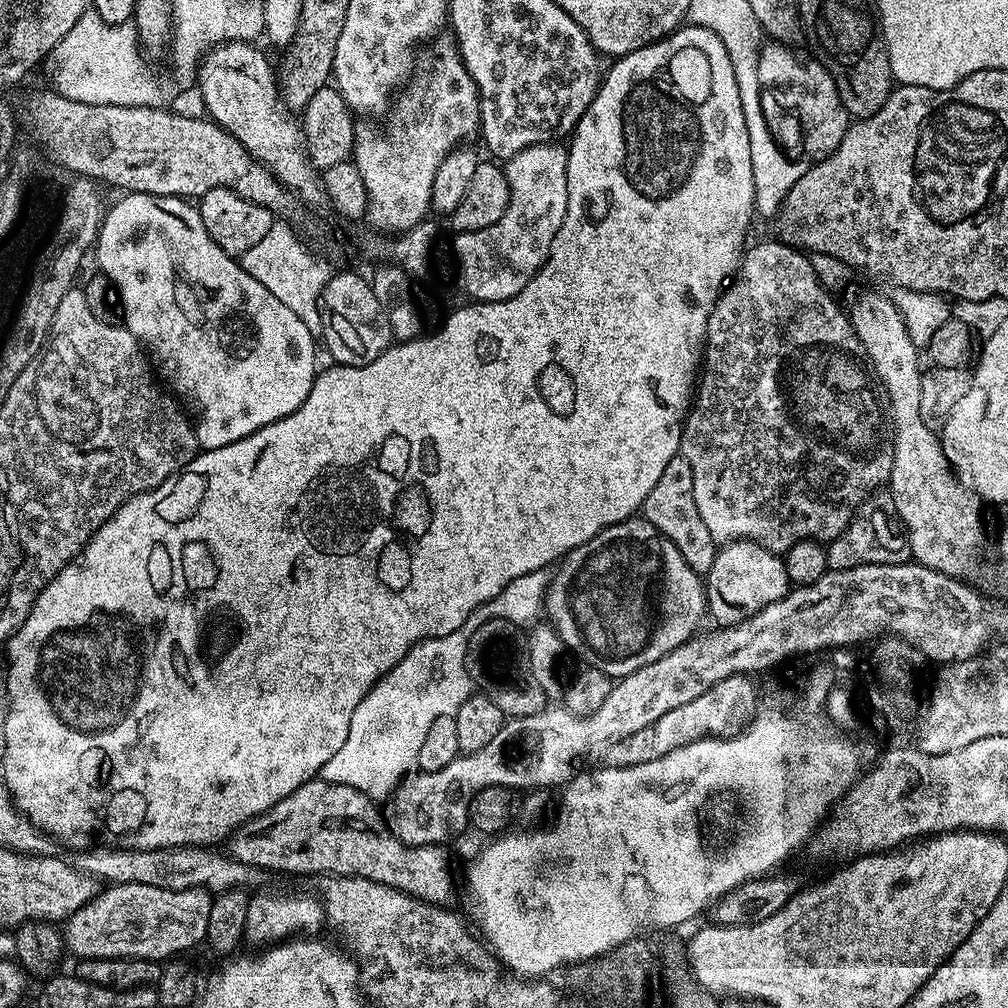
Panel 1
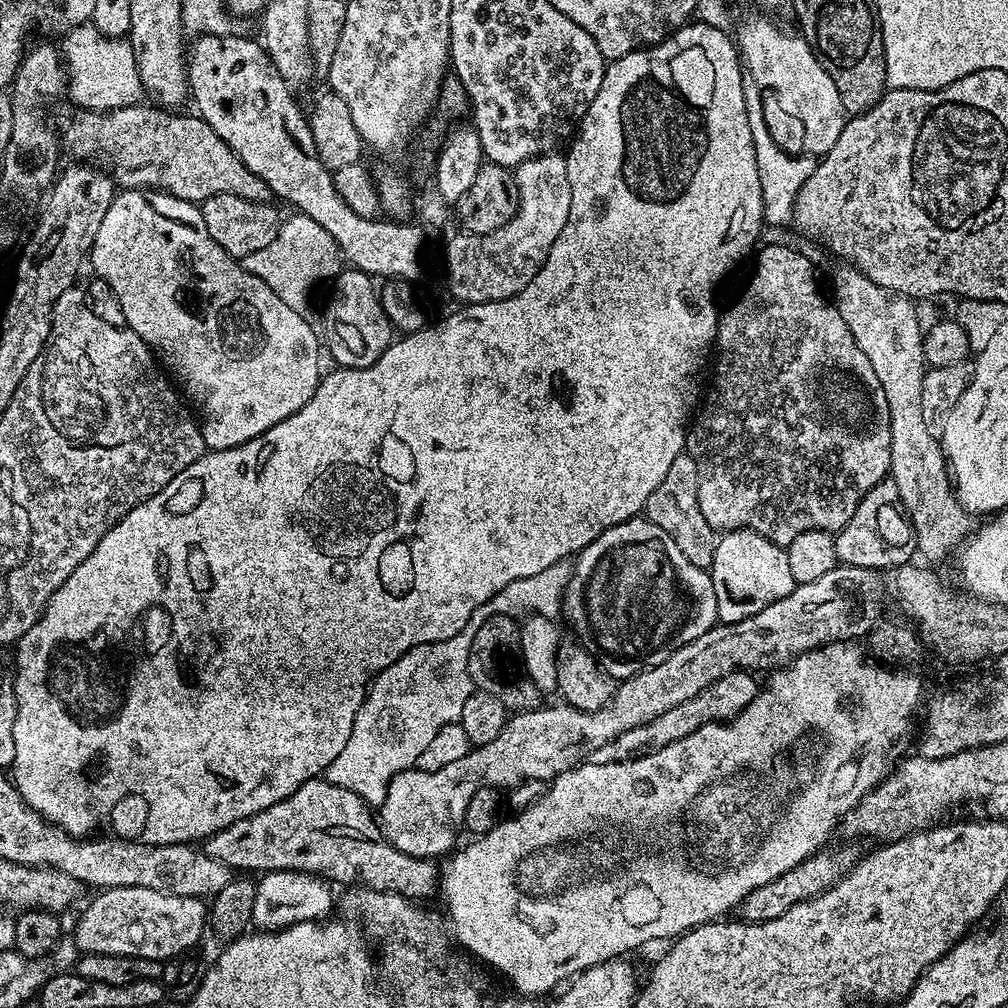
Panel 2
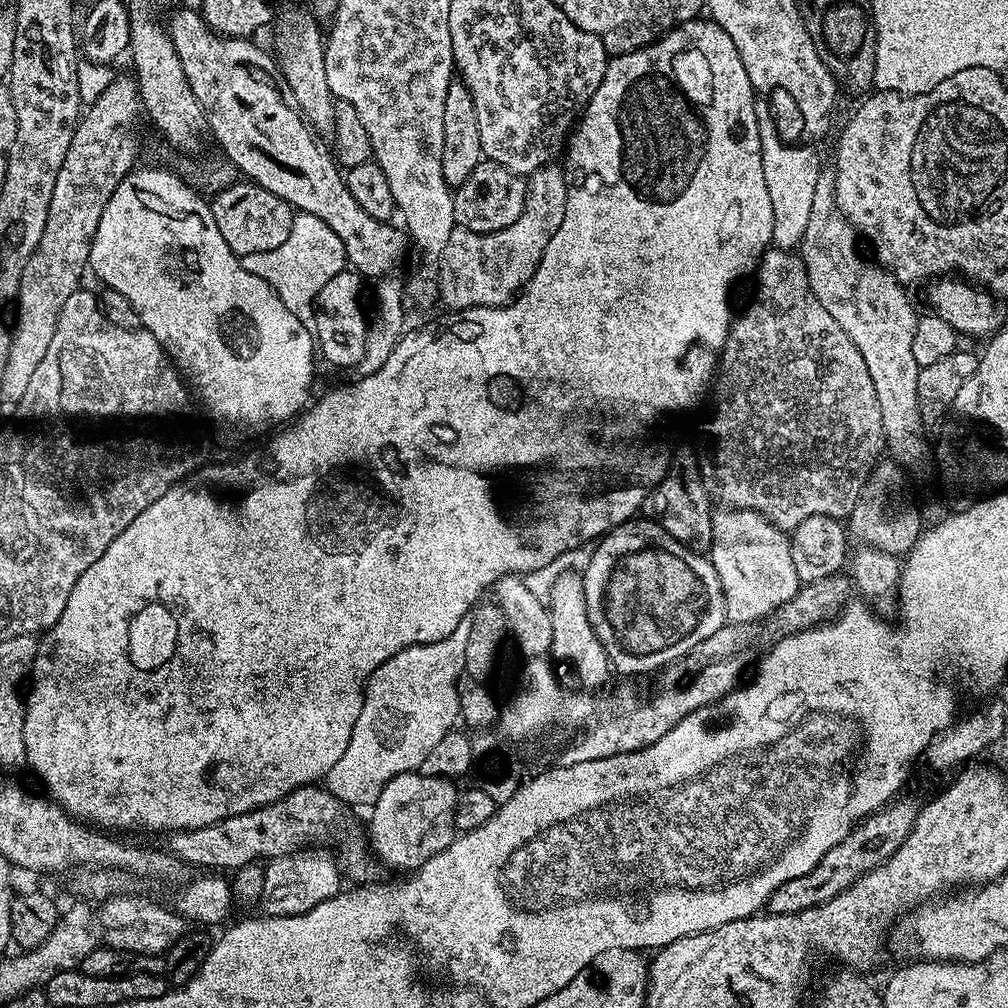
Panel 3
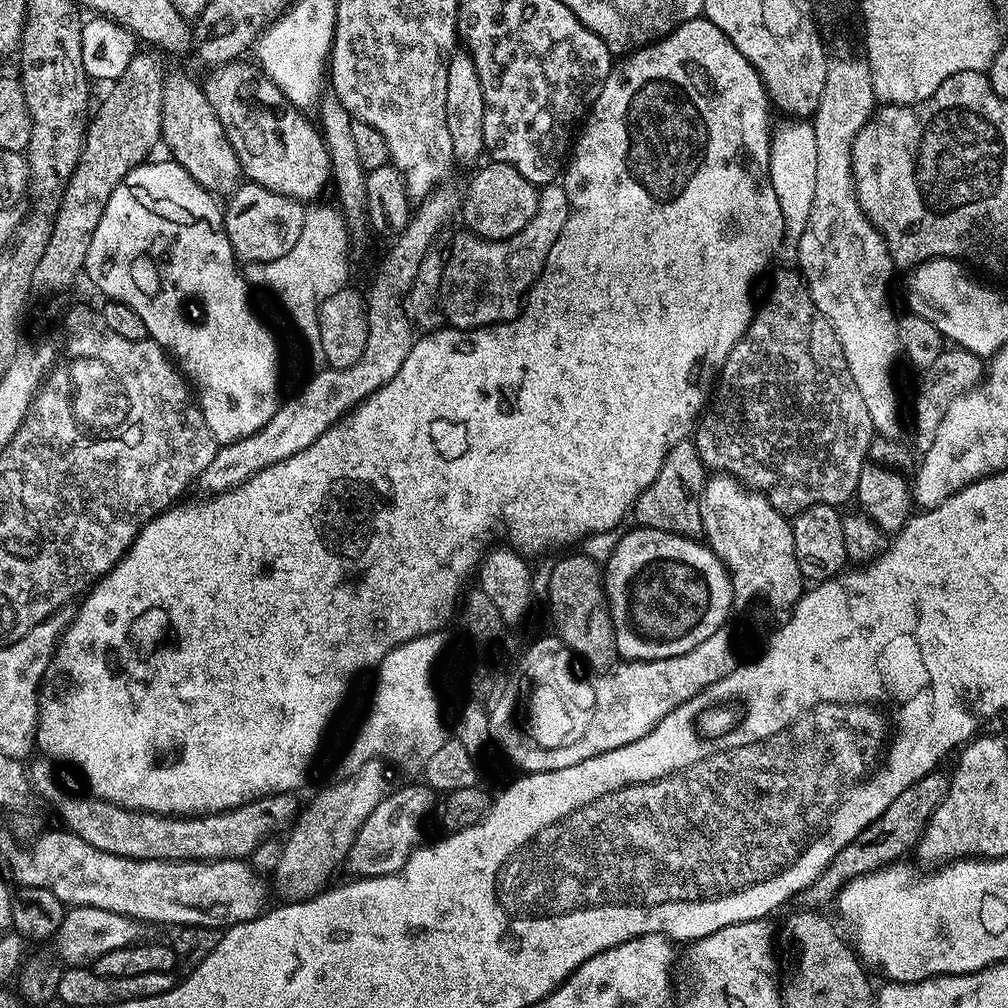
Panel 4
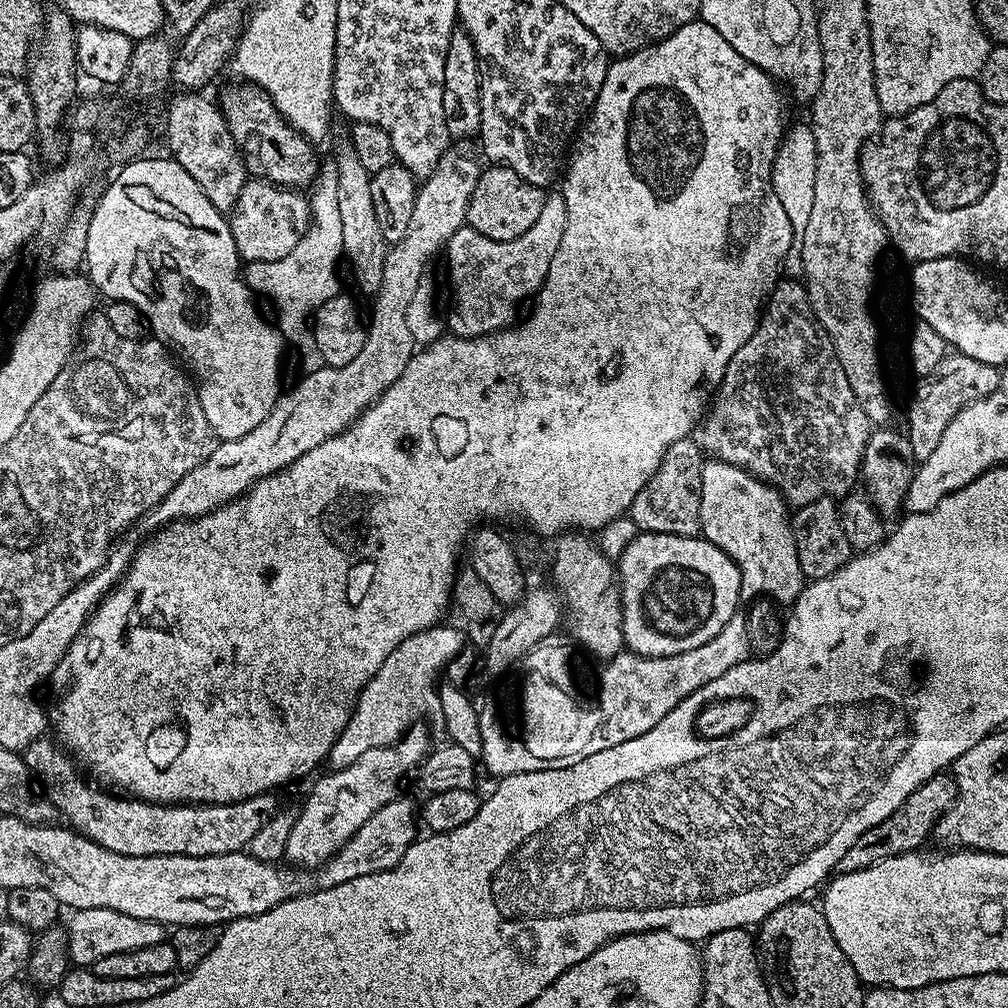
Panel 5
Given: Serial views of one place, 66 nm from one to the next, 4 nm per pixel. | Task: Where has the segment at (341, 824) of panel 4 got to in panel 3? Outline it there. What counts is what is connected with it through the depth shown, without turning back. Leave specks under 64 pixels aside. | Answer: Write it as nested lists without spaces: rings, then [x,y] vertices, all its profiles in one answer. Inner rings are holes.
[[[309,846],[301,848],[299,852],[292,852],[289,856],[276,856],[264,864],[264,877],[262,878],[262,898],[258,905],[259,911],[266,916],[293,916],[306,914],[306,910],[314,910],[318,902],[326,902],[331,896],[337,896],[342,891],[342,868],[328,852],[323,852],[323,847]]]

